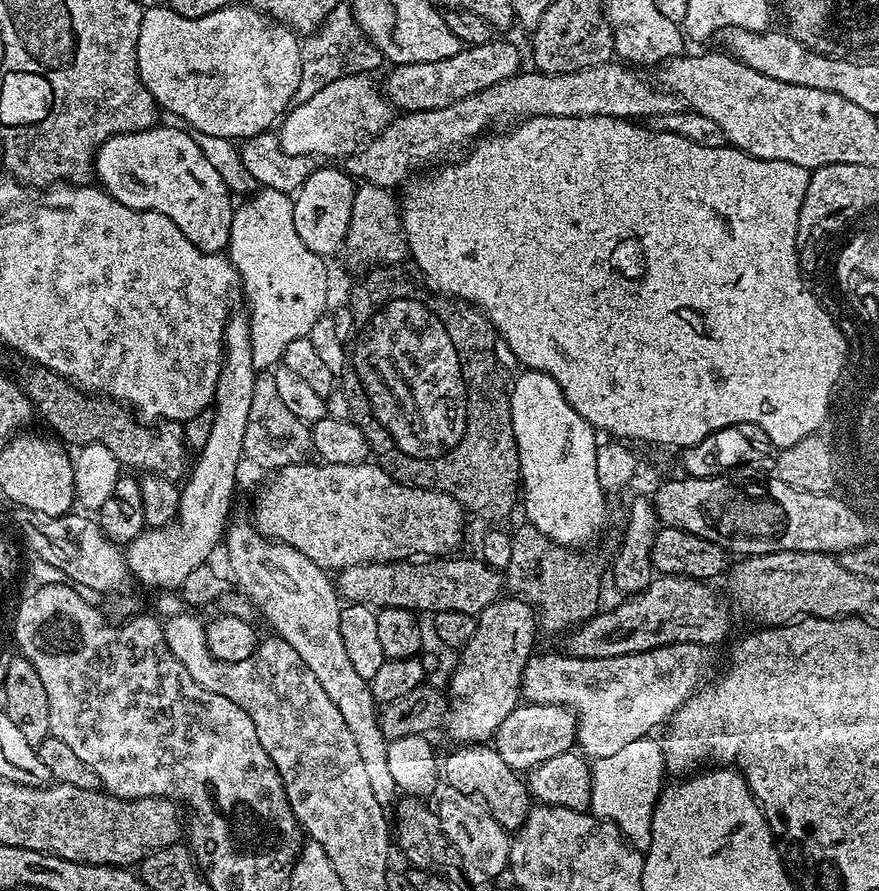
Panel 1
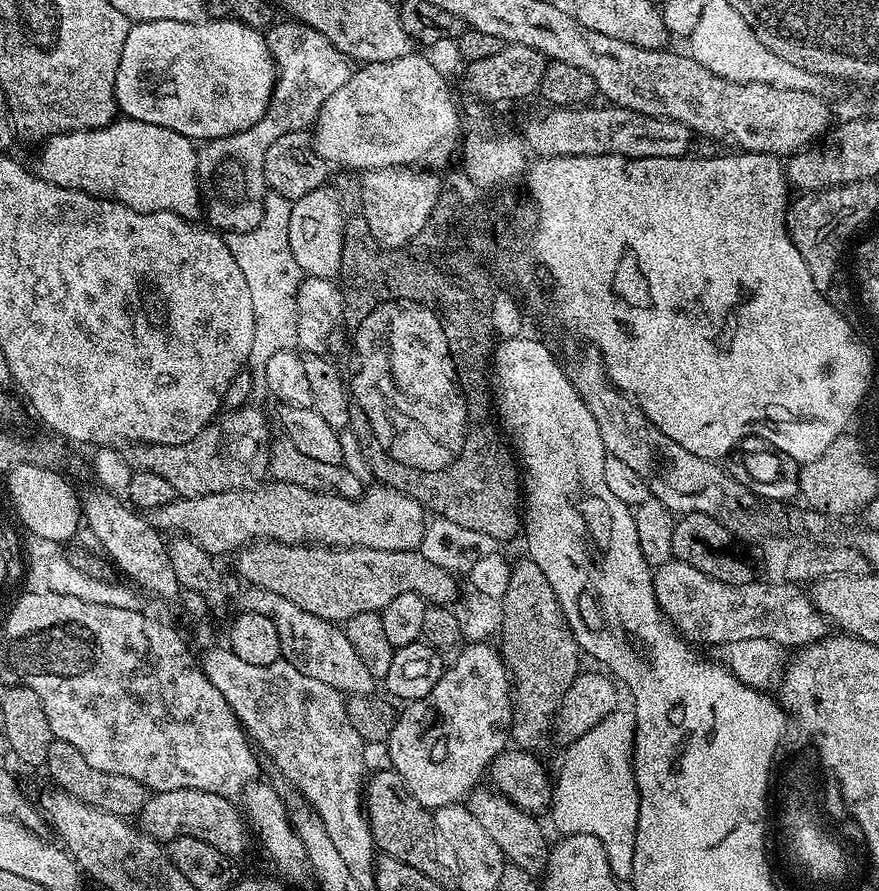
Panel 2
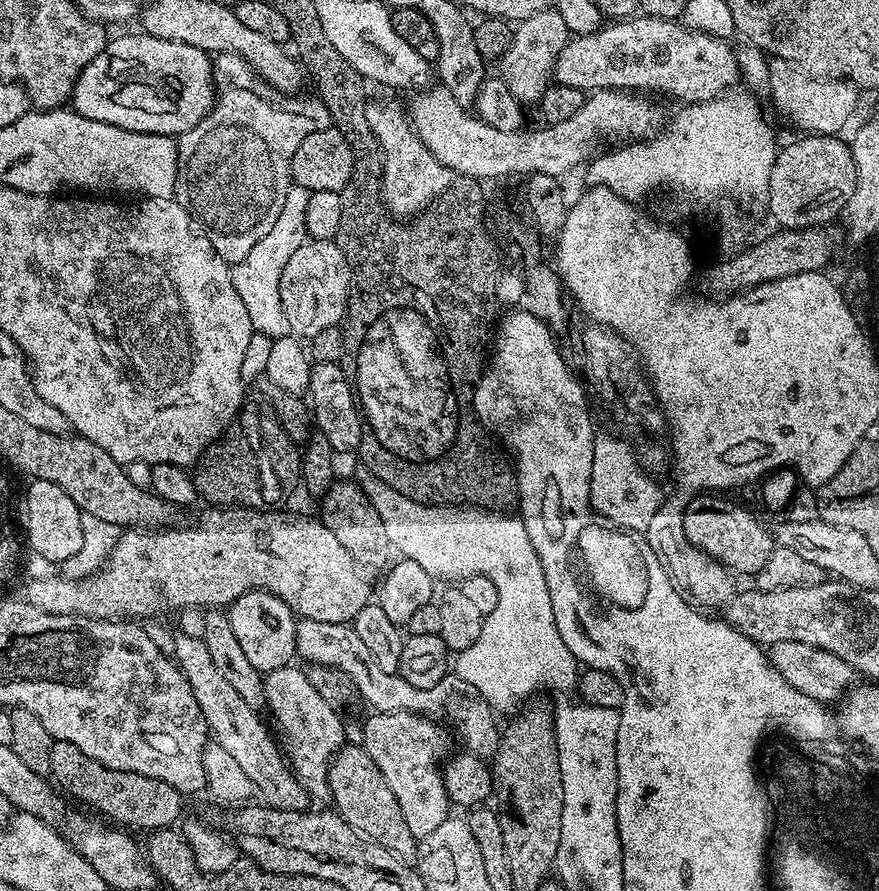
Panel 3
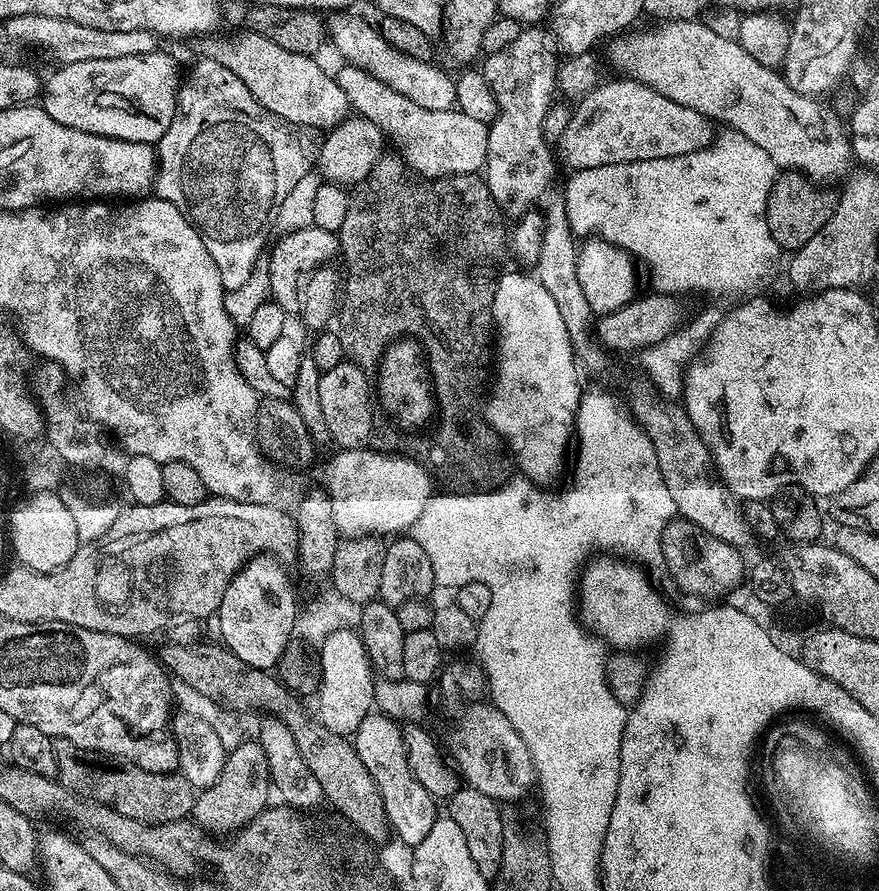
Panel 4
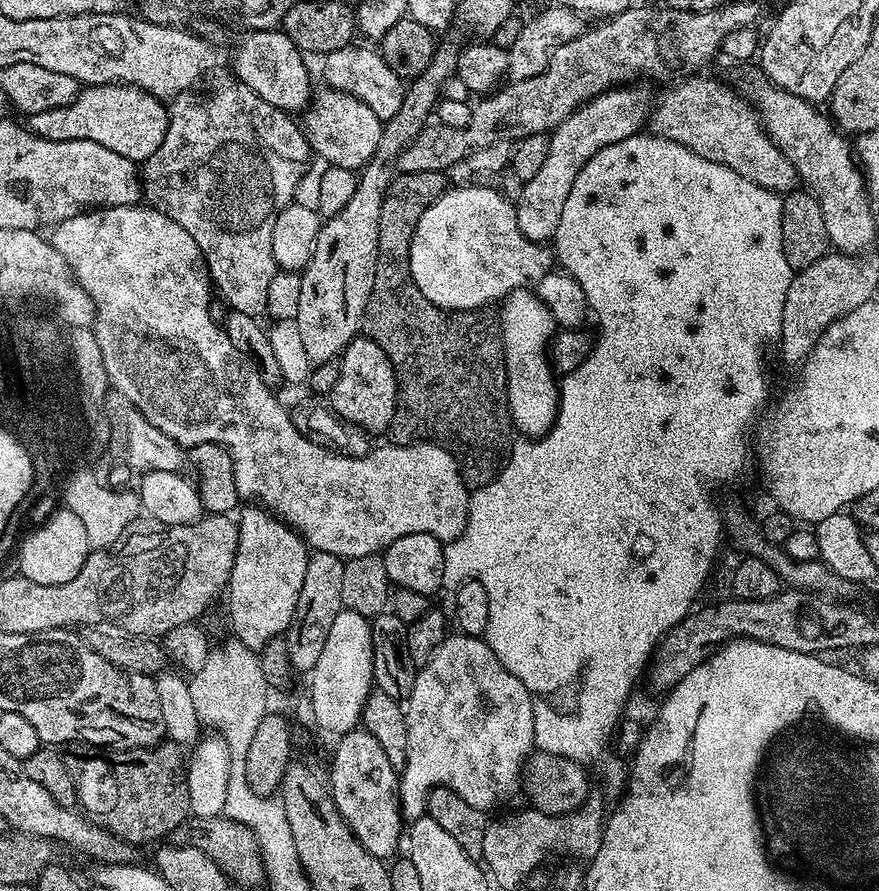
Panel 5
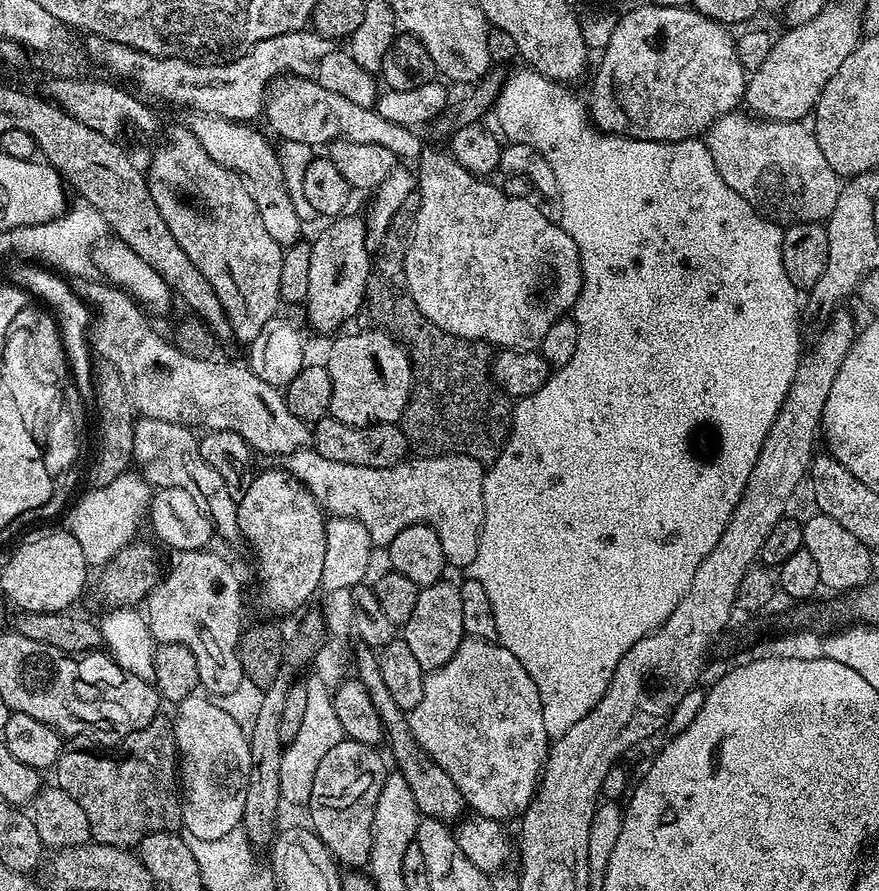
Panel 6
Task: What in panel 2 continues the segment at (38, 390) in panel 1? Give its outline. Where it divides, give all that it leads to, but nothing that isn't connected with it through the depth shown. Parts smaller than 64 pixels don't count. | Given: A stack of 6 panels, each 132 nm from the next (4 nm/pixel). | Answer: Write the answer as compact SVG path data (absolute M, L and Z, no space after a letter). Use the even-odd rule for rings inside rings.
M245 406L233 412L225 411L215 422L194 434L194 438L181 444L133 443L129 447L132 449L126 452L128 464L135 471L153 472L166 478L180 498L218 494L222 486L248 486L263 481L270 472L268 458L274 435L260 408L263 407Z

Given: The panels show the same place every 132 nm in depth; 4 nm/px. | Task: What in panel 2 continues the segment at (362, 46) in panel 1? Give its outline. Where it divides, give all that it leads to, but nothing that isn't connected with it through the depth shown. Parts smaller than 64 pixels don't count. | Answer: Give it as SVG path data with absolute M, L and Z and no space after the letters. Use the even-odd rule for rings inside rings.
M295 18L285 21L285 24L273 23L266 32L268 51L276 63L276 89L272 91L272 98L288 100L292 108L306 110L315 118L330 94L334 94L334 90L342 90L342 86L350 82L354 64L318 30L301 24Z

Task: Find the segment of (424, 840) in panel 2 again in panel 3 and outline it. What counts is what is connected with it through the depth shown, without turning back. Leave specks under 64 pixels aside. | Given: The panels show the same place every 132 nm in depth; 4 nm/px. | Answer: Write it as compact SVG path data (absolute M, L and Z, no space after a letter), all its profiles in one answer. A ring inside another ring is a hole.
M345 743L330 762L328 796L336 803L333 804L335 811L347 824L366 838L378 842L378 846L393 852L399 860L408 862L417 855L418 841L414 834L410 834L406 818L402 818L402 806L398 806L398 798L394 798L394 790L390 790L386 778L382 778L382 770L374 766L374 758L370 758L359 743Z

